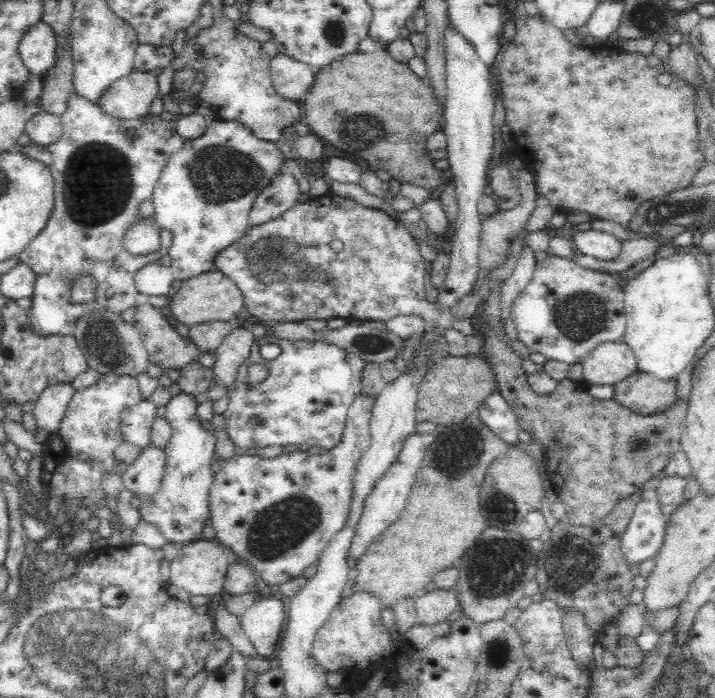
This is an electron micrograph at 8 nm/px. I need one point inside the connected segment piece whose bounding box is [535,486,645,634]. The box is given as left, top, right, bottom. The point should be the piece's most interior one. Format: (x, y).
(582, 568)

